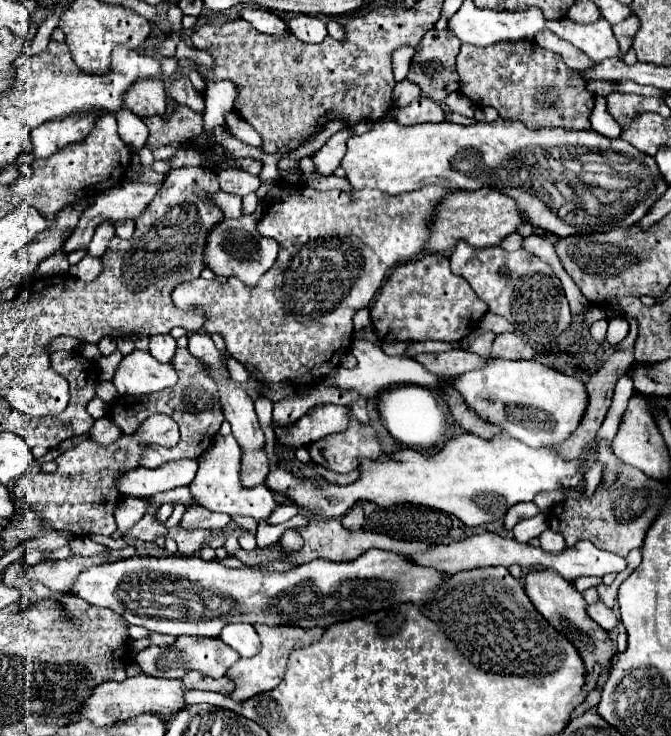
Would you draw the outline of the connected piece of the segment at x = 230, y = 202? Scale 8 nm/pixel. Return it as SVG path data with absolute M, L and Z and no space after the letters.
M217 190L215 196L211 198L217 202L217 206L223 210L225 218L241 218L241 198L235 194L227 194L223 190Z

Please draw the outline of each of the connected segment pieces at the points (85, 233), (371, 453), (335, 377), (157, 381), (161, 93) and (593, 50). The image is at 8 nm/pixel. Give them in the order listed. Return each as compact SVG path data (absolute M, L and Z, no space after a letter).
M121 182L117 184L115 188L111 188L109 192L103 192L101 196L95 198L95 204L93 208L85 208L85 212L81 214L81 220L77 224L77 230L67 238L65 242L65 252L73 252L77 248L85 248L89 246L91 242L91 236L97 228L97 224L105 222L105 220L111 220L111 222L119 222L119 220L125 220L125 218L131 218L135 220L137 216L141 216L141 212L145 212L145 204L149 204L149 200L153 200L153 196L157 194L157 190L161 188L161 184L143 184L143 182Z
M349 418L349 428L343 432L329 434L307 446L313 462L325 468L345 474L357 468L357 458L377 460L381 456L381 446L377 442L375 430L361 424L357 418Z
M353 340L353 356L357 358L357 366L353 370L345 370L345 368L335 368L329 378L325 378L325 382L337 384L337 386L347 386L347 388L355 388L361 392L363 398L375 398L379 396L381 390L395 386L395 384L415 384L415 386L425 386L429 390L437 390L439 388L439 378L429 374L417 360L407 358L407 356L387 356L379 344L367 342L367 340Z
M133 350L117 366L113 384L123 396L153 394L177 384L177 372L171 364L159 364L149 350Z
M153 78L137 80L137 84L131 84L131 88L125 90L123 102L133 114L137 114L141 118L153 116L153 114L161 116L167 112L165 84L161 80L153 80Z
M601 18L593 24L573 24L571 20L553 20L545 24L551 32L571 42L575 48L585 52L593 62L601 62L611 56L619 56L619 44L613 36L611 24Z

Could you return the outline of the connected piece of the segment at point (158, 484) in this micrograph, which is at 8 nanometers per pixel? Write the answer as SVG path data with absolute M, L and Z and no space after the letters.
M179 460L165 464L157 470L135 468L127 470L117 480L117 490L121 496L153 496L157 492L173 490L177 486L187 486L197 474L197 460Z

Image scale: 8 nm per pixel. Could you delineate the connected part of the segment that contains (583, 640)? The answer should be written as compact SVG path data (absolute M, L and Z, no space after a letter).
M533 570L525 576L525 592L529 596L529 600L533 602L533 606L537 608L537 612L549 620L549 624L553 624L581 654L587 672L593 670L595 662L599 662L603 666L603 670L607 668L607 664L611 662L613 656L613 644L609 634L595 624L589 614L587 614L587 602L583 600L581 592L577 592L565 578L561 578L557 572L553 570Z

